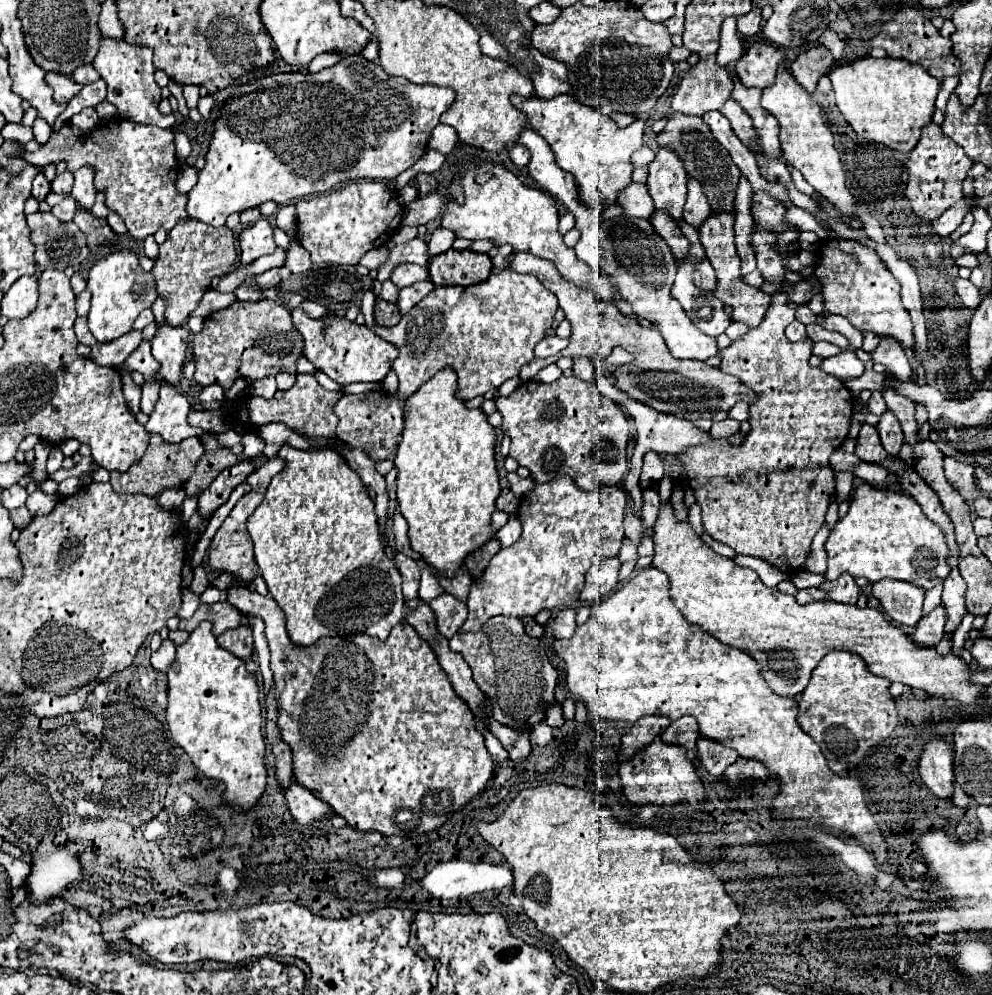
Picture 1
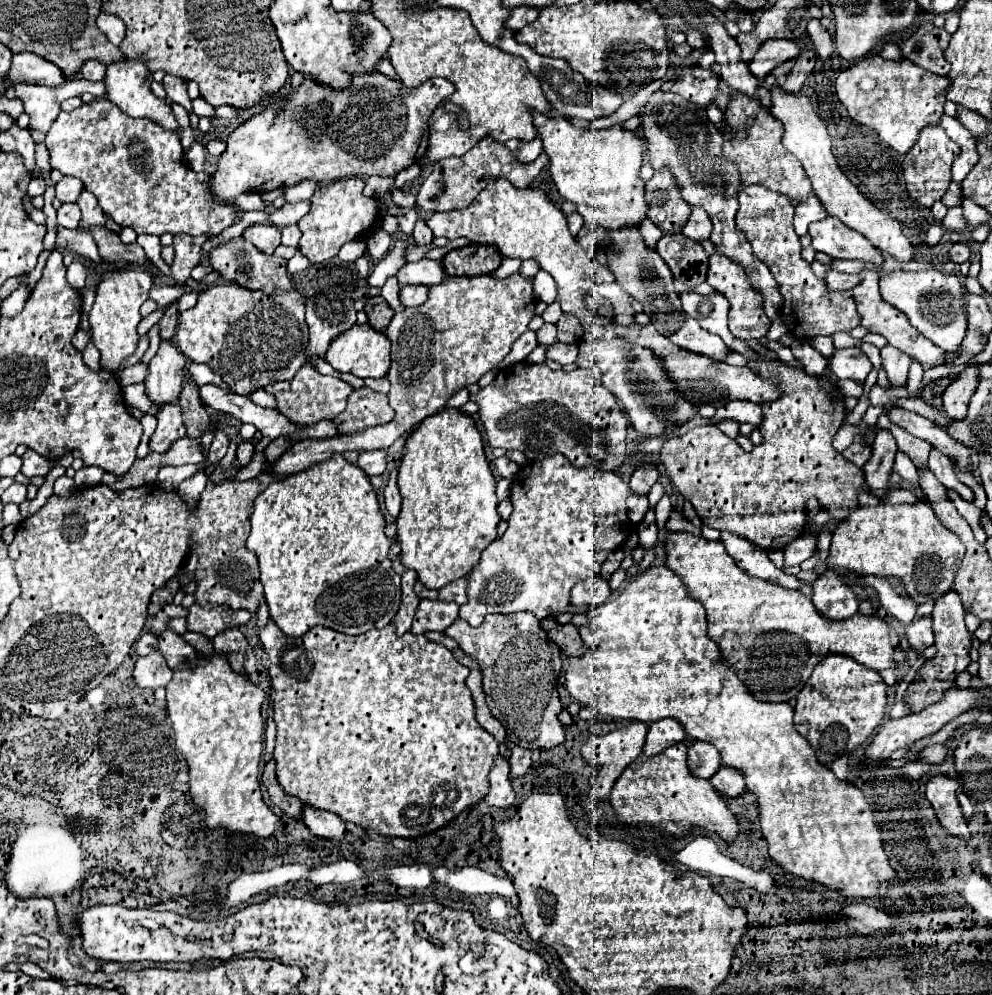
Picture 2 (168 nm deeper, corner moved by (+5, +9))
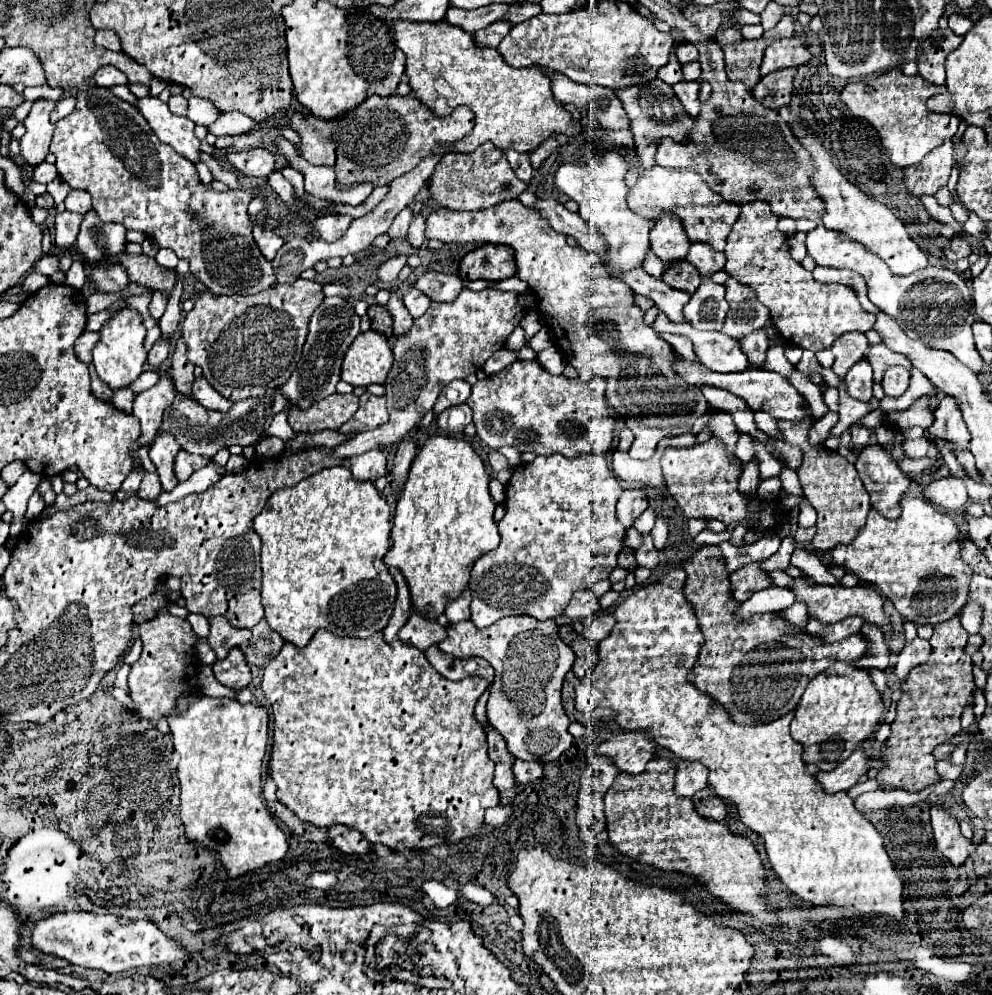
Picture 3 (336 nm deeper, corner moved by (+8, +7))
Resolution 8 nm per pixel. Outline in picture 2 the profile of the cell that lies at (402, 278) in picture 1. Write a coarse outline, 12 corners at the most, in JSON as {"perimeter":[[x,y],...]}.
{"perimeter":[[440,260],[404,264],[396,274],[404,284],[434,286],[448,274]]}

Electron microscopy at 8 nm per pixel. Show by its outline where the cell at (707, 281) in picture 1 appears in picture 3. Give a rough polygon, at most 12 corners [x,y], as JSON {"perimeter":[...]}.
{"perimeter":[[671,262],[663,282],[693,294],[701,274],[691,262]]}

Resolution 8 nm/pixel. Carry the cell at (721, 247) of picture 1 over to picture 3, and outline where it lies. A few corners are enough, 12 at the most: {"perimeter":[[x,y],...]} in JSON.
{"perimeter":[[767,330],[739,338],[753,366],[761,366],[769,346]]}

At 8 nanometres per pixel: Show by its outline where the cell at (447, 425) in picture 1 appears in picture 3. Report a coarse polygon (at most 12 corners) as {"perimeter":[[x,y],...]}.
{"perimeter":[[465,440],[413,458],[383,558],[437,618],[499,546]]}

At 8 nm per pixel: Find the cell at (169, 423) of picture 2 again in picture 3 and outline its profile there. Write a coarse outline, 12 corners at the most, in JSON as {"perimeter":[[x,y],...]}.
{"perimeter":[[159,432],[149,446],[163,490],[173,490],[173,458],[179,450],[175,436]]}

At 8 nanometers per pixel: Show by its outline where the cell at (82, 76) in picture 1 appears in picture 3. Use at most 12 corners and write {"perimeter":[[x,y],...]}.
{"perimeter":[[101,66],[93,76],[97,86],[127,84],[115,66]]}

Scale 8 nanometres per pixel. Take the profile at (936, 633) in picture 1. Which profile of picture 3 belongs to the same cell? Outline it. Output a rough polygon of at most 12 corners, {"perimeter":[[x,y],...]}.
{"perimeter":[[929,640],[905,642],[897,654],[899,680],[931,656]]}

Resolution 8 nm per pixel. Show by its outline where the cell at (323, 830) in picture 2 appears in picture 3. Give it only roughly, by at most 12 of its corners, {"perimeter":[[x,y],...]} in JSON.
{"perimeter":[[329,826],[329,844],[347,854],[371,850],[359,830]]}

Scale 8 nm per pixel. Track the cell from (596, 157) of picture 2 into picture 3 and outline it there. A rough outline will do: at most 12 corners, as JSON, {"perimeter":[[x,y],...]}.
{"perimeter":[[617,150],[565,162],[555,186],[605,234],[609,274],[639,266],[651,220],[627,206]]}

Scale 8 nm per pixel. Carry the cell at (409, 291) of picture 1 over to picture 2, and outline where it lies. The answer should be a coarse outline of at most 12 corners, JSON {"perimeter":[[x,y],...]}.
{"perimeter":[[402,286],[400,302],[420,306],[428,300],[426,286]]}

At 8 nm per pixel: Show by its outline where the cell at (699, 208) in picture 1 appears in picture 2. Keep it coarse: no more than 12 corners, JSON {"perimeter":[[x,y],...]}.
{"perimeter":[[692,206],[682,234],[694,242],[710,238],[706,210]]}

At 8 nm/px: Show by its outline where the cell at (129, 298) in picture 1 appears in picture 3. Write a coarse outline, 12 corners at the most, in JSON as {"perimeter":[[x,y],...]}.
{"perimeter":[[129,306],[101,326],[93,364],[109,388],[143,372],[143,320]]}

